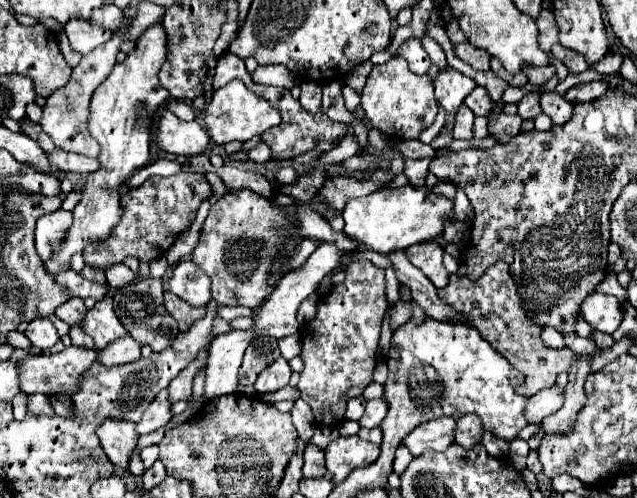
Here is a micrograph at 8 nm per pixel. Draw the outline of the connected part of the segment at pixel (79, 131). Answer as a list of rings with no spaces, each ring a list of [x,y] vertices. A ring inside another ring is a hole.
[[[128,26],[120,28],[112,40],[108,40],[106,44],[98,46],[96,50],[88,52],[88,56],[82,56],[80,64],[72,70],[72,76],[68,80],[68,84],[64,88],[58,88],[56,92],[52,92],[52,96],[46,98],[46,108],[42,108],[42,120],[40,126],[44,128],[44,132],[52,138],[52,142],[56,144],[56,148],[66,150],[66,152],[74,152],[74,154],[84,154],[84,156],[98,156],[100,154],[100,146],[96,144],[96,140],[92,140],[90,132],[88,132],[88,112],[90,112],[90,98],[92,92],[108,78],[108,74],[112,72],[114,64],[116,64],[116,54],[118,54],[118,46],[122,44],[122,32]]]

